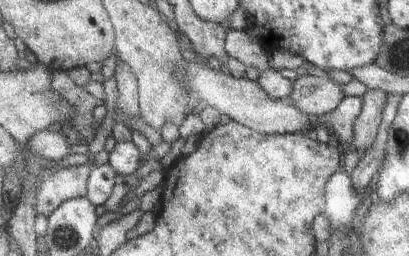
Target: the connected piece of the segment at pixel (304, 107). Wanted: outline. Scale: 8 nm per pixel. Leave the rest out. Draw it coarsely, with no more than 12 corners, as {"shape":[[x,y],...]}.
{"shape":[[327,74],[295,76],[293,103],[324,117],[344,100]]}

